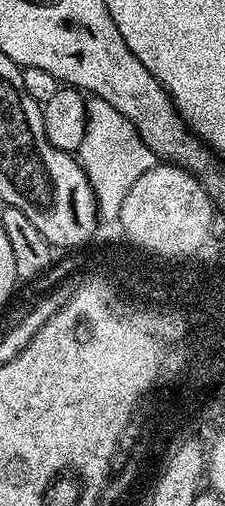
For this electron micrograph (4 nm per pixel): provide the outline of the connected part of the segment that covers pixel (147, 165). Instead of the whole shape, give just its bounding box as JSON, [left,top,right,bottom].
[75,98,155,221]

